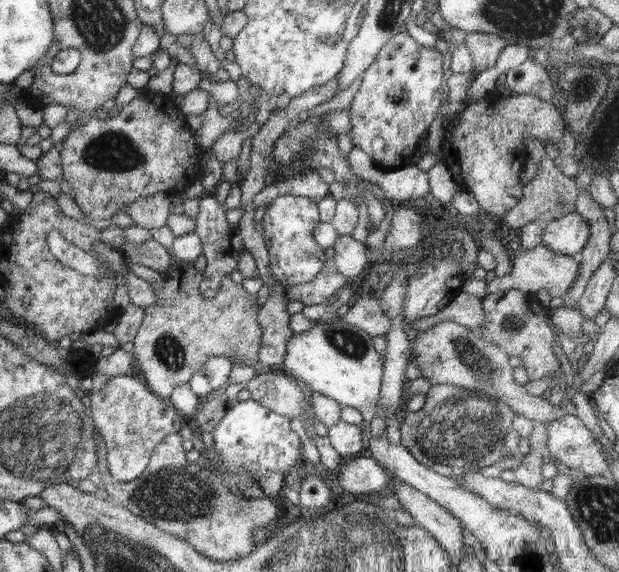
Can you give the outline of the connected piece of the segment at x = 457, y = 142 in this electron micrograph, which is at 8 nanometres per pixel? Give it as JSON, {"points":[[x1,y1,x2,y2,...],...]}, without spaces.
{"points":[[491,94,491,98,470,102,453,114,453,126,449,126,440,150,441,162,449,168,459,188,470,192,477,199,481,209,493,217,503,219,509,209,513,209,521,200,521,180,519,172,525,164,525,138,531,136,544,142,559,142,566,131,564,116,553,103,545,102,535,95,515,95,503,98,501,94]]}

